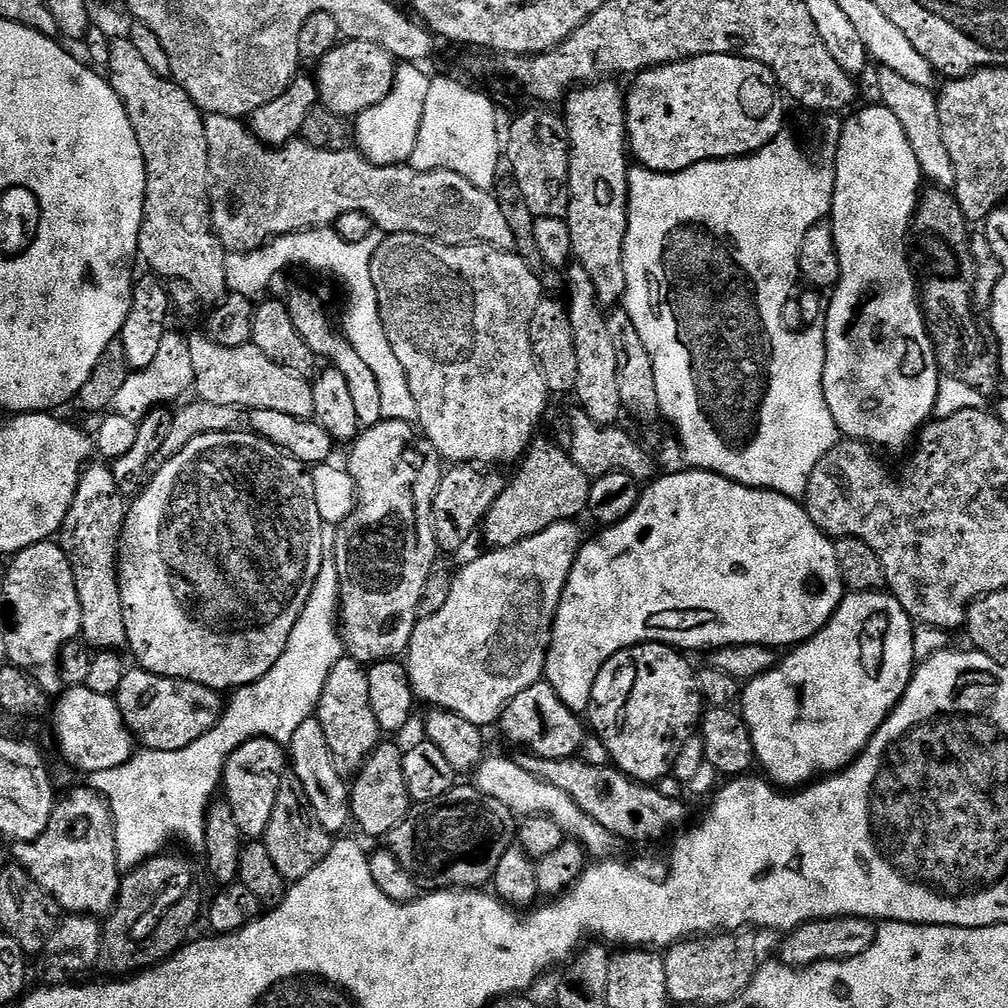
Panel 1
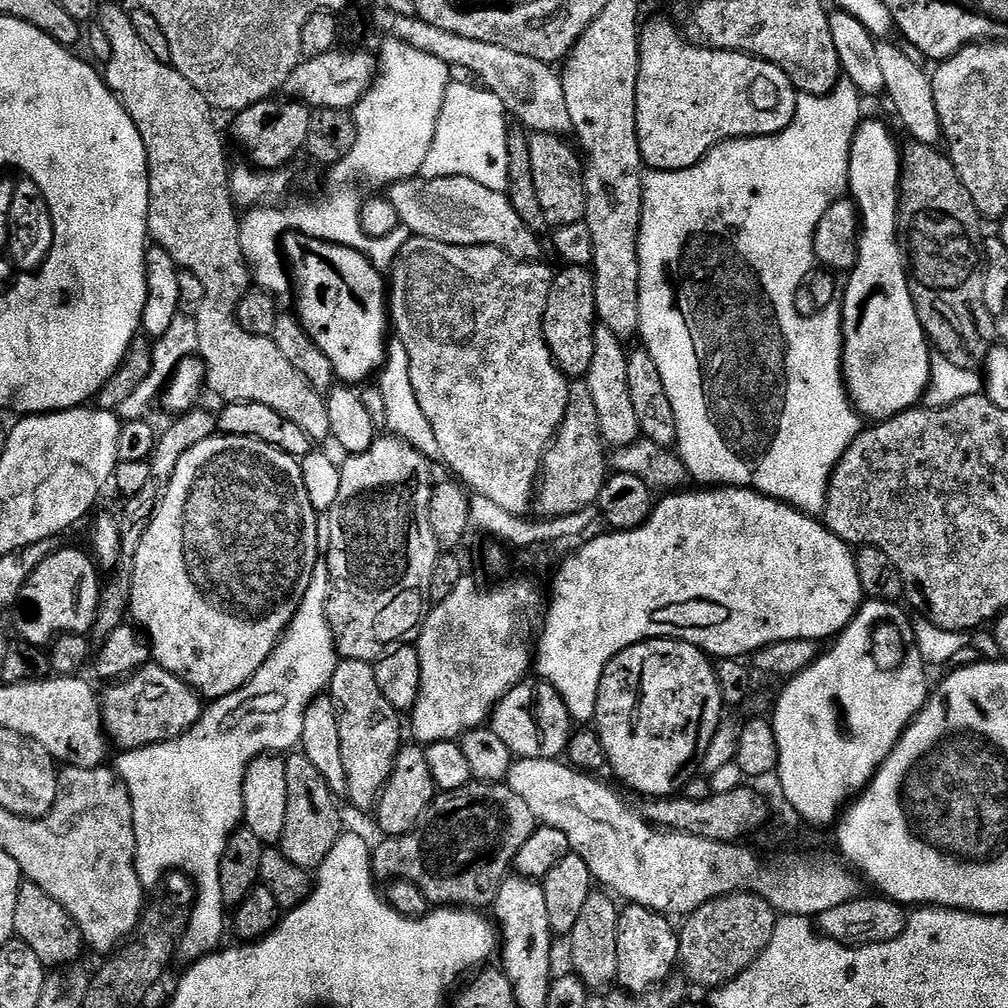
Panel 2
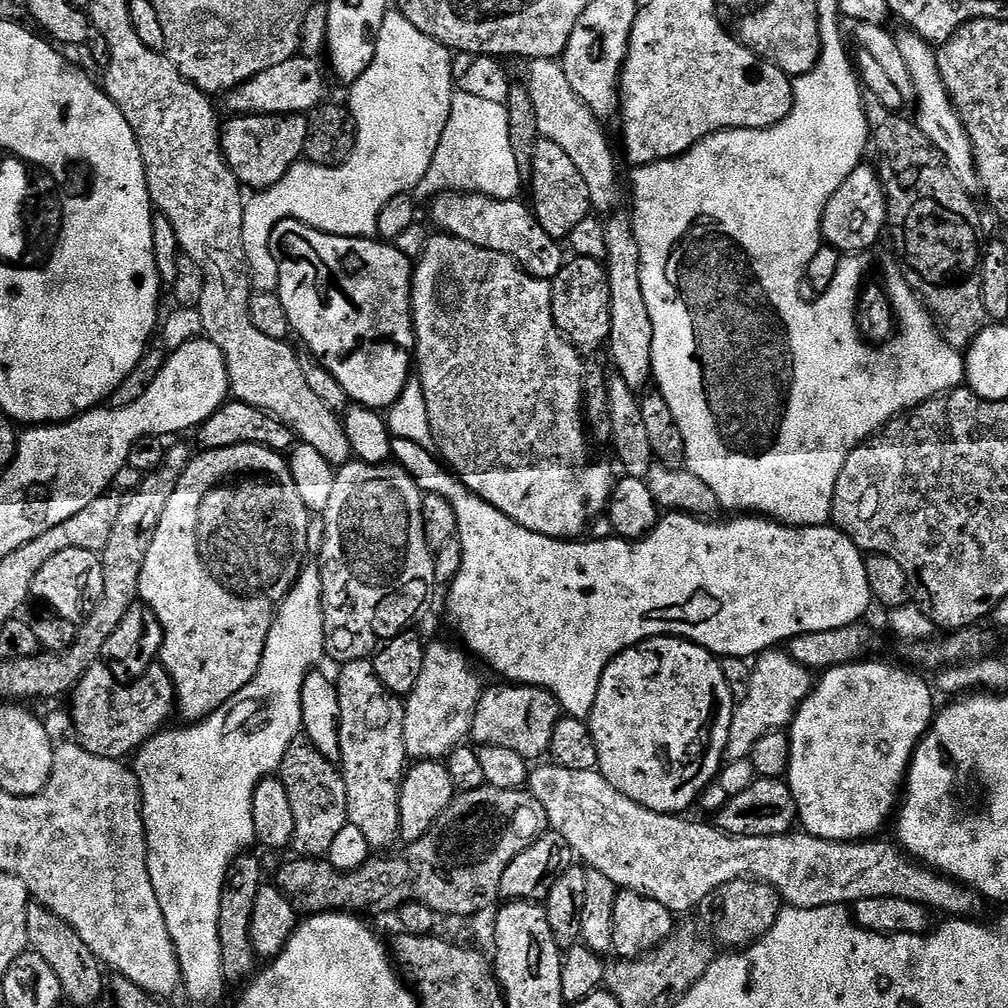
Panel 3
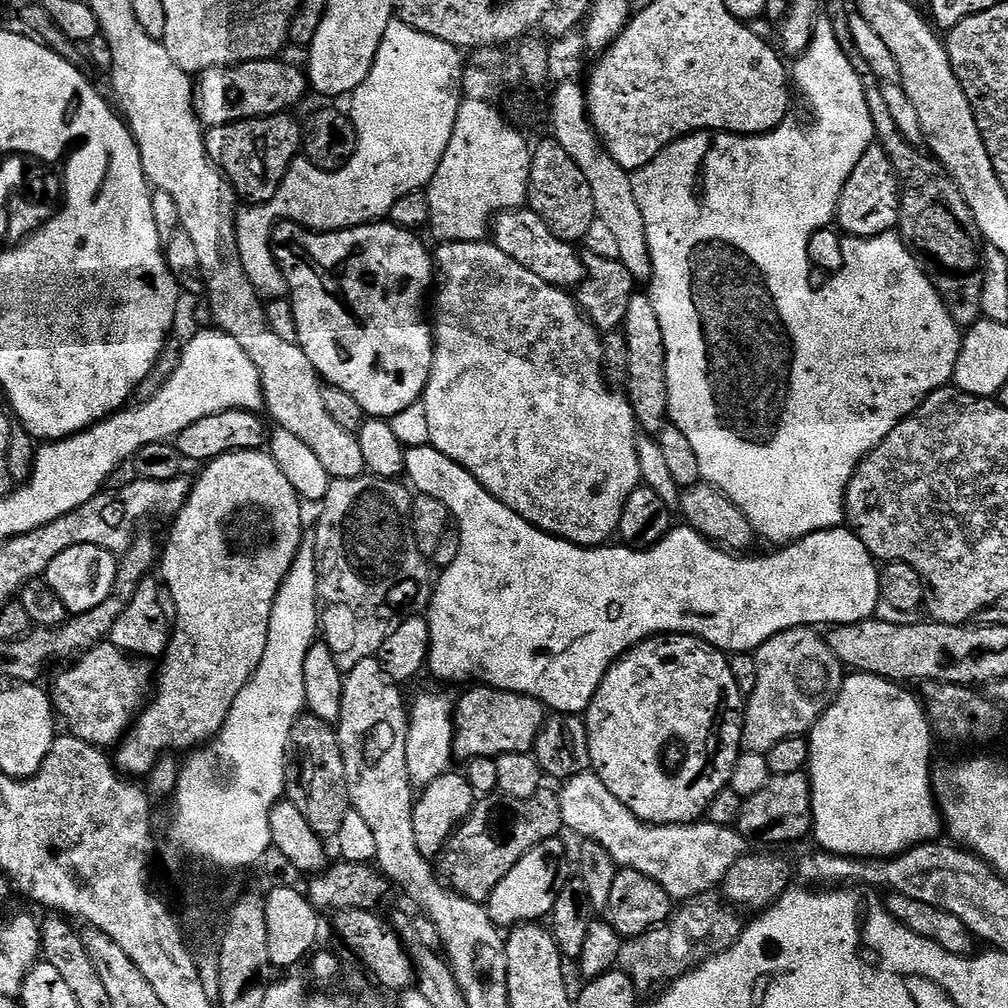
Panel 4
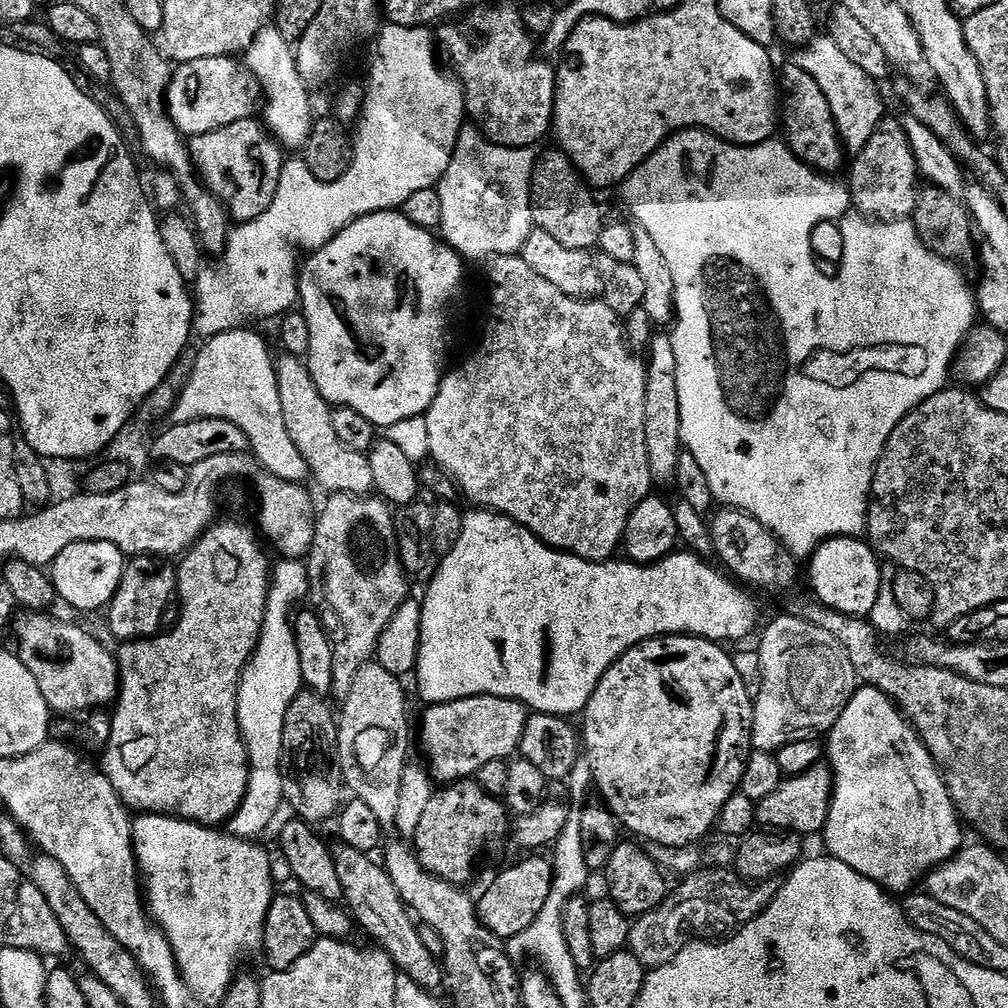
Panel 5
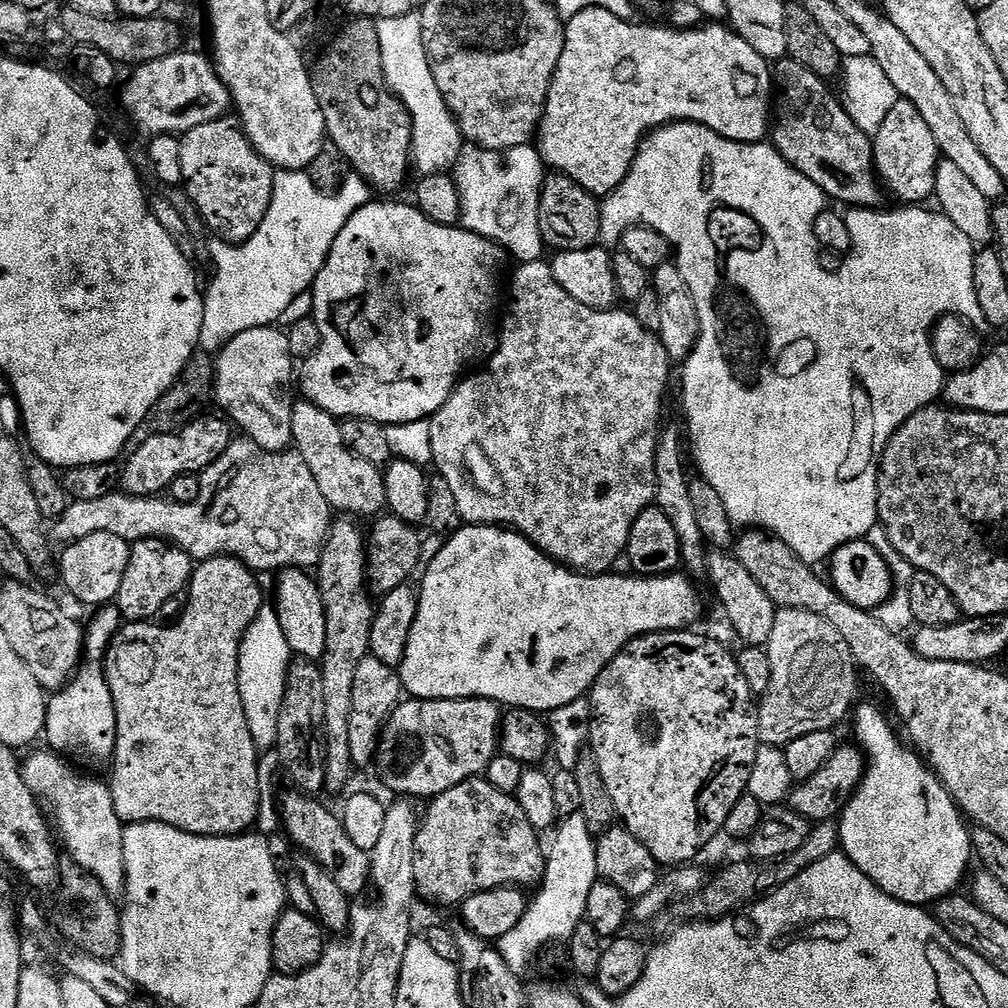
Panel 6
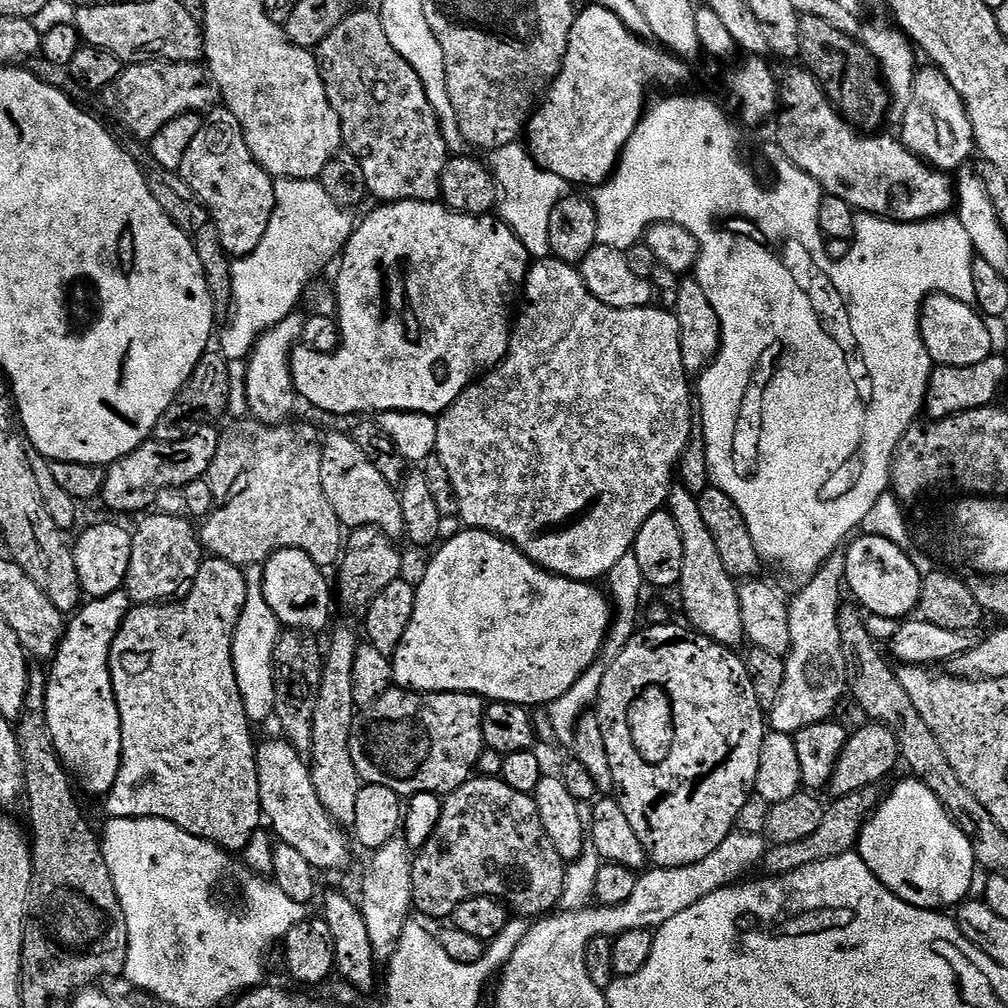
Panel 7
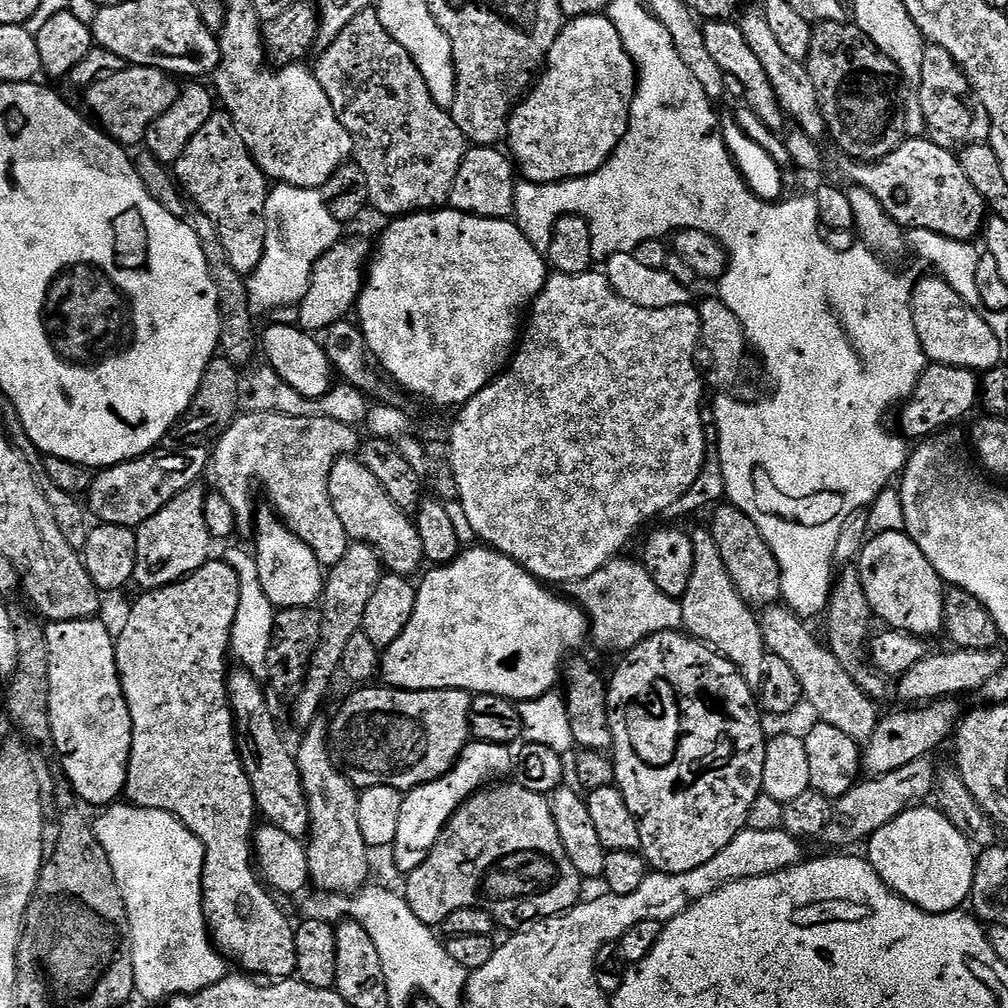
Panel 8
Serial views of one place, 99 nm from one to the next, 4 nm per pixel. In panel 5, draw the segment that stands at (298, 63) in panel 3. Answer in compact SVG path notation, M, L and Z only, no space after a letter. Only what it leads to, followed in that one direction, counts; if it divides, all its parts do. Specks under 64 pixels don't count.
M231 56L218 58L198 58L198 62L186 62L173 71L172 78L166 89L168 116L180 135L191 138L198 134L210 134L210 130L218 130L222 126L230 126L230 122L251 120L257 115L256 96L258 100L258 85L256 79L239 59Z

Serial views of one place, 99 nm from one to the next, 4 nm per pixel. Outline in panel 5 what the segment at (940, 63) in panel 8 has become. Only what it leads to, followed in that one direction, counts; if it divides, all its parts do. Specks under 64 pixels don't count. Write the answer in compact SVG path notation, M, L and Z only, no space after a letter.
M899 127L883 128L877 129L857 153L858 158L850 170L848 189L851 203L859 213L877 221L891 222L911 217L916 208L919 166L907 133Z

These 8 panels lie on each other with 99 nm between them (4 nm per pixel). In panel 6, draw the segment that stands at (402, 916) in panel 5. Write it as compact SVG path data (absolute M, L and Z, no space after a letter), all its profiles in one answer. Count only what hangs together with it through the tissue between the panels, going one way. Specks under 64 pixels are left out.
M292 790L284 800L284 828L288 831L289 838L300 847L299 851L313 856L349 898L363 897L360 895L369 891L372 879L369 853L358 850L358 846L354 846L354 841L350 839L350 834L346 834L343 819L316 800L319 799Z

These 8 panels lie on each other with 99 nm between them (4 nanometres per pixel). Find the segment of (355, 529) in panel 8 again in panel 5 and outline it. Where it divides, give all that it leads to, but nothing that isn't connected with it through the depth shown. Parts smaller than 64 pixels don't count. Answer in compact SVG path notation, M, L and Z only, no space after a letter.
M284 354L281 357L274 365L282 400L282 418L286 418L286 430L290 430L294 446L298 446L298 454L306 460L311 479L316 479L328 494L369 495L374 489L374 474L367 455L342 446L338 433L334 431L333 405L322 398L314 378L308 373L307 363L298 356Z

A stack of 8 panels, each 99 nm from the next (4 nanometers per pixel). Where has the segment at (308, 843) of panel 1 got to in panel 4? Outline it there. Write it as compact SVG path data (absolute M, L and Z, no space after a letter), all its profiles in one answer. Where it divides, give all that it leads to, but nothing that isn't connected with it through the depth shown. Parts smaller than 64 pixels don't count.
M301 714L290 730L284 762L284 796L298 806L312 833L321 838L335 837L344 816L350 811L340 741L335 731L316 716Z

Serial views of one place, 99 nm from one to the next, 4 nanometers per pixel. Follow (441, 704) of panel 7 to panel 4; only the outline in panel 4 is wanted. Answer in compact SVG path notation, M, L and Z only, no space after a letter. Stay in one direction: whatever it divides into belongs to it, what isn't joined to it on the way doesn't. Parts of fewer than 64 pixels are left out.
M472 686L461 700L454 712L454 739L452 742L452 755L456 760L467 762L474 758L493 758L502 754L514 754L515 752L531 753L536 744L536 739L544 728L546 721L546 709L539 700L533 696L523 696L521 692L503 692L500 688L487 686Z

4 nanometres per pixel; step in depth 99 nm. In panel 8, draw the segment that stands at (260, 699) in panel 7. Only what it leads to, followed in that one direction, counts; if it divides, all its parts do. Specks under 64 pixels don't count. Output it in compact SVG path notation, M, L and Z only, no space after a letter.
M228 548L222 553L222 559L238 576L238 612L234 614L230 652L253 676L260 678L267 673L267 651L272 646L277 609L272 607L270 598L266 598L266 590L262 590L256 558L249 549L247 552L244 548Z

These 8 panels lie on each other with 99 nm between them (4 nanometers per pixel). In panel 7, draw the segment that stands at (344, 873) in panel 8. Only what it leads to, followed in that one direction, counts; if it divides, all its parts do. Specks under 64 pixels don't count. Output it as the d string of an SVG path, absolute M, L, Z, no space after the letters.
M340 628L328 640L328 650L323 657L321 686L318 690L318 706L314 706L314 738L310 753L310 767L314 778L314 790L322 806L341 826L354 822L354 807L362 781L358 770L354 770L354 758L350 758L350 738L352 724L358 715L358 705L354 698L354 658L358 639L348 628Z

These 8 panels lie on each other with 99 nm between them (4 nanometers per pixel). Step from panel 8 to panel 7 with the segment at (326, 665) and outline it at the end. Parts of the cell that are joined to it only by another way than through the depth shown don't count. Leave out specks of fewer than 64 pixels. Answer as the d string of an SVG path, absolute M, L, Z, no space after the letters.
M374 526L353 528L347 533L346 547L338 560L338 586L336 600L344 611L362 616L374 598L390 586L390 582L401 579L404 560L396 549L397 541Z

